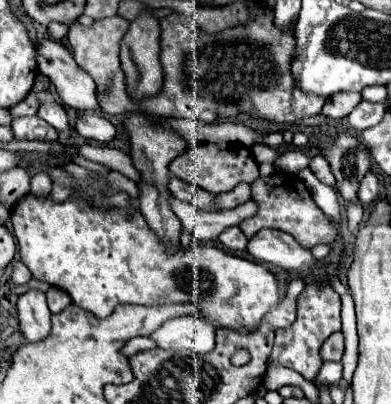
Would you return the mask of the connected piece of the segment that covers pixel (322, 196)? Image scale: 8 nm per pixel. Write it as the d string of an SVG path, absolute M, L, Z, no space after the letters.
M309 168L297 172L297 176L301 176L301 180L305 180L305 186L309 188L313 202L323 210L325 216L331 216L337 224L337 236L341 236L341 216L339 216L339 198L337 192L325 184L321 184L313 172Z

